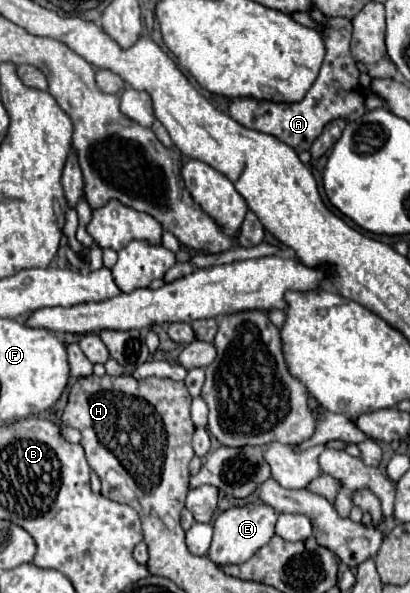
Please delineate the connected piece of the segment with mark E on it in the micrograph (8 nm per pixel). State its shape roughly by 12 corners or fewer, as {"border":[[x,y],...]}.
{"border":[[234,506],[212,524],[208,558],[242,564],[274,536],[278,512]]}

